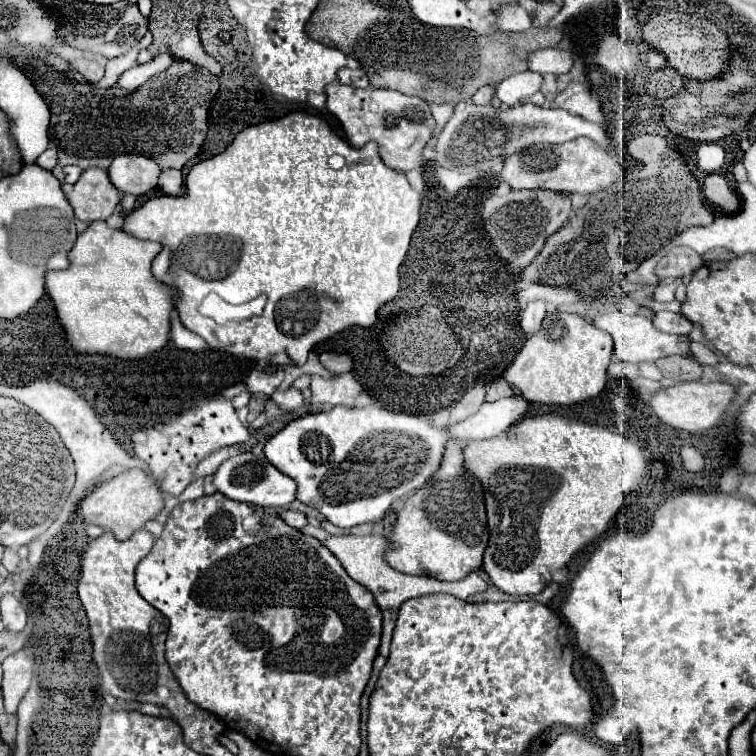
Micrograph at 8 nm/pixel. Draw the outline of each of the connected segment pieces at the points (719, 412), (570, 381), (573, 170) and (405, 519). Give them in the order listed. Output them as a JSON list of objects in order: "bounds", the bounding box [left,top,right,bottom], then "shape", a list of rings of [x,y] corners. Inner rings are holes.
[{"bounds":[651,382,735,432],"shape":[[[681,382],[669,388],[659,390],[651,400],[651,410],[661,418],[661,422],[685,430],[685,432],[703,432],[719,424],[721,416],[725,414],[727,406],[735,398],[735,386],[727,382]]]},{"bounds":[503,312,613,406],"shape":[[[561,312],[549,316],[551,318],[545,320],[543,330],[533,338],[527,338],[525,346],[505,370],[503,378],[513,382],[525,400],[537,404],[573,406],[595,398],[607,384],[607,366],[613,354],[613,338],[577,314]],[[555,316],[561,316],[561,320]]]},{"bounds":[501,136,623,194],"shape":[[[581,136],[565,144],[537,144],[507,156],[501,178],[511,186],[511,190],[541,188],[561,194],[593,194],[619,182],[623,178],[623,168],[591,138]]]},{"bounds":[385,442,489,580],"shape":[[[465,442],[463,446],[447,446],[439,470],[395,512],[397,520],[385,548],[385,562],[391,568],[437,580],[459,580],[481,568],[489,540],[485,494],[479,478],[463,464],[463,448]]]}]

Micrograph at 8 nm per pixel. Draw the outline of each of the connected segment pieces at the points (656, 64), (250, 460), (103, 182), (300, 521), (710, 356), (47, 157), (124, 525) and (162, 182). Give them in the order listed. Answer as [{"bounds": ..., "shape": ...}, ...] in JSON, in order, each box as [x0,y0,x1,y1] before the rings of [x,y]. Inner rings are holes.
[{"bounds":[643,48,665,70],"shape":[[[651,48],[643,54],[643,64],[651,70],[659,70],[659,68],[665,68],[665,56],[663,54],[657,54],[653,52]]]},{"bounds":[213,452,295,508],"shape":[[[241,452],[241,454],[225,460],[213,474],[213,486],[217,492],[221,492],[229,500],[247,502],[247,504],[255,504],[261,508],[287,506],[289,502],[295,500],[295,482],[289,476],[285,476],[283,472],[279,472],[273,464],[269,464],[269,460],[265,460],[265,456],[261,456],[261,454],[257,456],[253,452]]]},{"bounds":[67,168,121,224],"shape":[[[89,168],[73,184],[67,198],[75,216],[89,224],[93,220],[107,220],[119,204],[121,192],[111,184],[107,170]]]},{"bounds":[281,510,307,530],"shape":[[[283,510],[281,512],[281,518],[291,526],[291,528],[297,528],[301,530],[305,524],[307,524],[307,518],[303,512],[293,512],[293,510]]]},{"bounds":[691,342,717,366],"shape":[[[691,342],[691,354],[695,356],[695,360],[699,364],[705,364],[705,366],[715,366],[717,364],[717,356],[713,350],[709,350],[705,344],[699,344],[699,342]]]},{"bounds":[37,148,57,170],"shape":[[[47,148],[39,158],[37,158],[37,164],[45,170],[53,170],[55,164],[57,164],[57,150],[55,148]]]},{"bounds":[87,470,163,540],"shape":[[[129,470],[105,484],[101,484],[99,488],[95,488],[89,496],[87,496],[87,522],[101,526],[109,532],[115,534],[117,540],[127,540],[129,536],[133,536],[133,532],[137,532],[139,528],[143,528],[143,524],[147,520],[153,520],[163,508],[163,494],[155,484],[155,478],[145,474],[143,470]]]},{"bounds":[159,170,183,196],"shape":[[[163,170],[159,176],[159,188],[165,194],[181,196],[183,194],[183,174],[181,170]]]}]

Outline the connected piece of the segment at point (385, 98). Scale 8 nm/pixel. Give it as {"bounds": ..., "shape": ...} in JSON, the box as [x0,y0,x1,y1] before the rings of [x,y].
{"bounds":[325,82,435,172],"shape":[[[339,82],[329,84],[325,88],[327,94],[327,110],[337,116],[341,122],[347,140],[353,146],[367,144],[369,140],[379,144],[381,160],[399,172],[407,172],[421,166],[421,152],[435,130],[435,120],[431,116],[431,108],[421,98],[405,96],[395,90],[375,90],[375,88],[353,88],[343,86]]]}

